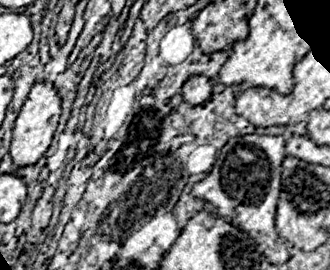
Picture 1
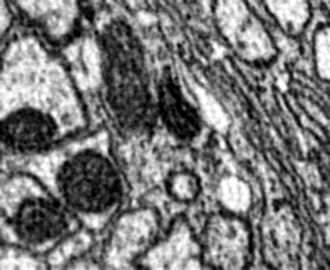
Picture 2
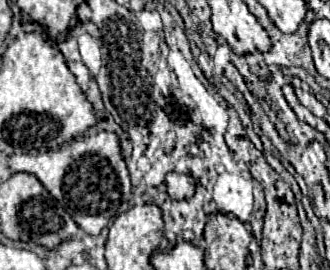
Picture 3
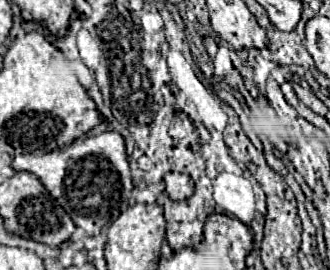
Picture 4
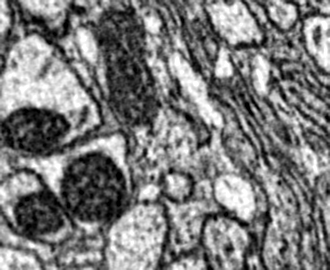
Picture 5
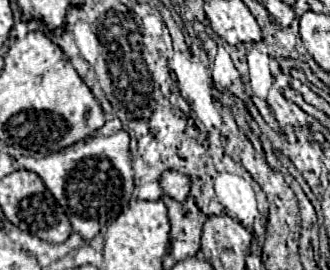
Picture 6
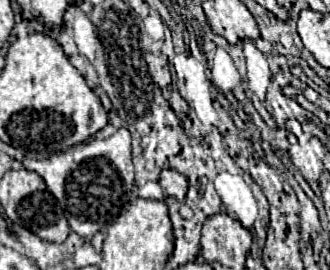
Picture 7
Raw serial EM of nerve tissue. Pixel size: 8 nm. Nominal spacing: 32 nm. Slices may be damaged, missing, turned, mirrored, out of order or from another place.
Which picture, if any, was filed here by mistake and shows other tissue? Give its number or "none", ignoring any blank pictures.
none

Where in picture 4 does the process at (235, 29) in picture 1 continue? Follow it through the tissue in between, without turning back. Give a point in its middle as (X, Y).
(227, 242)

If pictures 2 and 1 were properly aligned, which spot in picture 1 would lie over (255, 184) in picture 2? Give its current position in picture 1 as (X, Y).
(156, 33)

